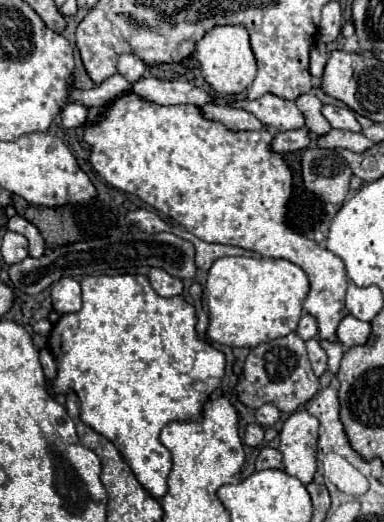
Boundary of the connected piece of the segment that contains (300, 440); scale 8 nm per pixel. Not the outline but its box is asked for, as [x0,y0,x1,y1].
[279,410,319,484]

